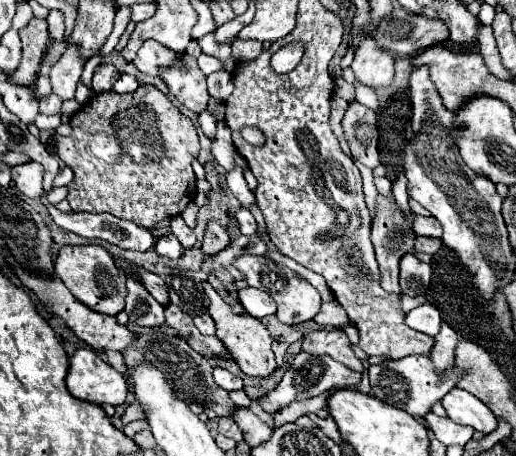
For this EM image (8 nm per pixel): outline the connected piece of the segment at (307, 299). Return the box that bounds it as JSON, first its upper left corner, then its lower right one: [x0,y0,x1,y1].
[233,255,321,325]

